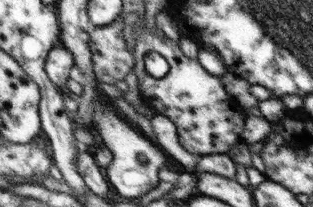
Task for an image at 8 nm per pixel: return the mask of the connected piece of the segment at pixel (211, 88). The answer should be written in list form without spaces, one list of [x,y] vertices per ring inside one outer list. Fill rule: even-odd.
[[[145,19],[143,32],[134,30],[133,71],[137,74],[137,84],[145,102],[156,110],[156,114],[168,117],[176,125],[178,140],[190,154],[225,154],[232,145],[240,142],[247,115],[233,96],[226,93],[222,82],[210,75],[197,59],[186,57],[179,47],[180,42],[160,37],[155,31],[153,20]],[[147,53],[159,53],[167,59],[169,73],[161,78],[151,77],[145,71],[143,59]]]

